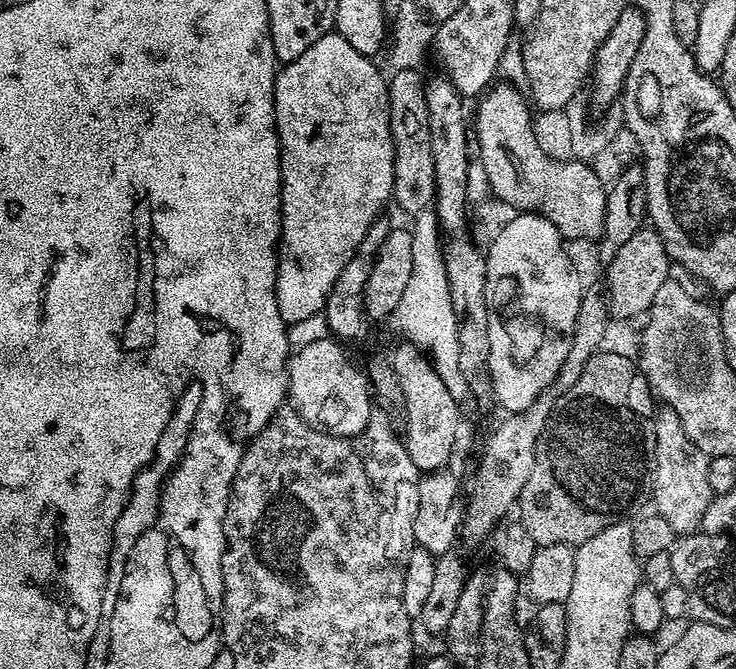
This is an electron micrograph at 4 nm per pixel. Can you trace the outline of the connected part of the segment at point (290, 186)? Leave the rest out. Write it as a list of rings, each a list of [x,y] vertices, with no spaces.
[[[334,30],[328,32],[302,58],[294,58],[294,62],[283,65],[276,73],[276,93],[274,94],[274,110],[276,111],[276,133],[280,139],[280,246],[278,255],[278,274],[276,275],[276,297],[278,298],[278,314],[282,314],[285,325],[302,322],[302,318],[319,316],[323,313],[330,290],[342,274],[342,268],[358,250],[362,238],[375,220],[381,219],[383,210],[392,200],[394,190],[394,138],[390,132],[390,98],[388,97],[388,80],[372,65],[369,57],[358,54],[346,38],[342,38]]]

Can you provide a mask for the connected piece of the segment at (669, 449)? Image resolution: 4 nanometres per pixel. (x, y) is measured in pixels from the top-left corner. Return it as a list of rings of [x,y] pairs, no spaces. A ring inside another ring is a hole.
[[[666,406],[661,407],[656,421],[650,424],[650,432],[654,437],[654,475],[650,480],[650,492],[652,488],[652,500],[656,503],[655,515],[666,518],[677,536],[699,532],[702,518],[713,498],[708,481],[710,458],[698,450],[690,438],[686,438],[678,416]]]

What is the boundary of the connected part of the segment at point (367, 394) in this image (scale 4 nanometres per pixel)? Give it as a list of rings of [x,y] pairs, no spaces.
[[[326,338],[297,349],[288,361],[291,407],[309,425],[333,436],[356,436],[373,415],[372,391],[367,375],[350,362],[335,339]]]

